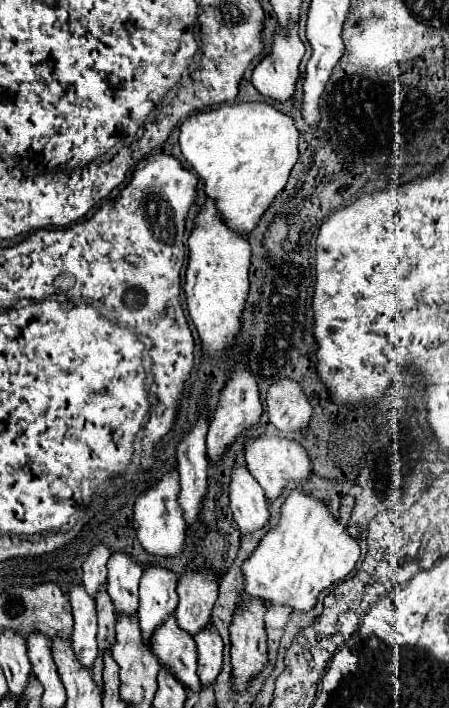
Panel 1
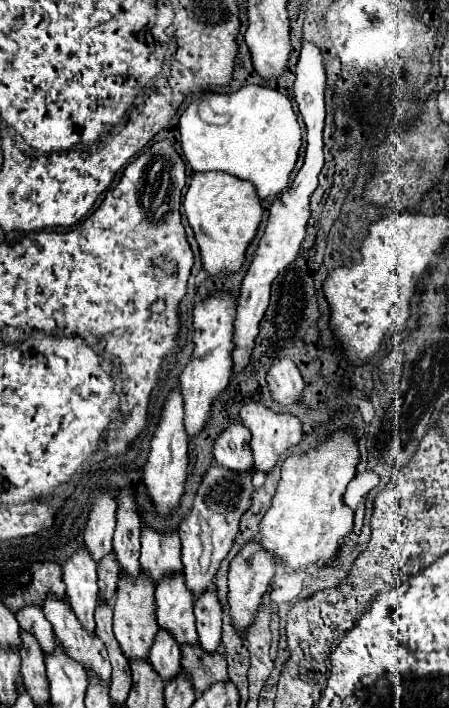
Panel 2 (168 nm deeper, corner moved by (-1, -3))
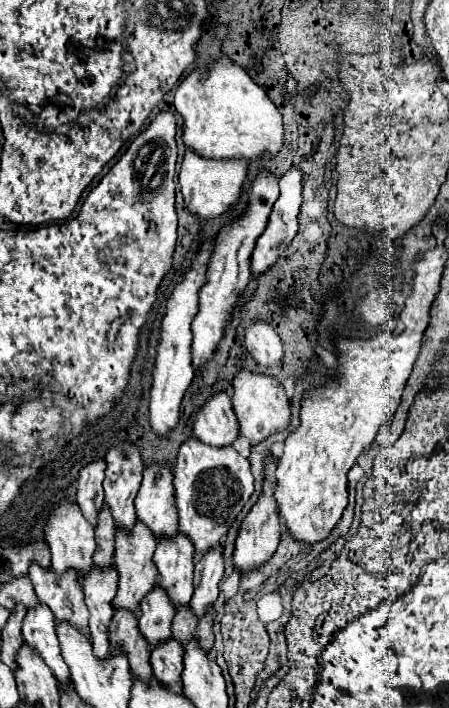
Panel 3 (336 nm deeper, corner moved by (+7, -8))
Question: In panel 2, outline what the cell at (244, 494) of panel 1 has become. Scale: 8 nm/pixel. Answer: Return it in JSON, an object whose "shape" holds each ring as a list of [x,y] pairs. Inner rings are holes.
{"shape":[[[242,423],[228,425],[228,429],[214,443],[216,463],[234,473],[252,473],[254,457],[248,443],[250,443],[250,433]]]}

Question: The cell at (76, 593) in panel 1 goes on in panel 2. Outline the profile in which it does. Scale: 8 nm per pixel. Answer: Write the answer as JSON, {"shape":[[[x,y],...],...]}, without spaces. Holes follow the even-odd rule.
{"shape":[[[86,549],[74,553],[64,565],[64,583],[68,603],[76,613],[78,621],[94,635],[94,611],[98,605],[98,583],[96,583],[96,563]]]}

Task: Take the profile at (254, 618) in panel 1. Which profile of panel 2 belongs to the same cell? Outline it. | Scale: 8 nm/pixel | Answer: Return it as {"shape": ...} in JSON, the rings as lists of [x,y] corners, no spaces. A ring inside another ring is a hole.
{"shape":[[[256,541],[244,545],[244,549],[232,559],[230,575],[228,575],[228,603],[230,603],[232,625],[240,637],[244,637],[246,629],[252,625],[254,615],[258,613],[258,607],[272,583],[274,573],[276,573],[276,559],[270,557]]]}

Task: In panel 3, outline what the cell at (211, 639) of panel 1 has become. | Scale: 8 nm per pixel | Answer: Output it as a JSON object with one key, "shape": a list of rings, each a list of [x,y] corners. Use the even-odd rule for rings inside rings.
{"shape":[[[224,544],[198,554],[196,568],[194,568],[194,596],[192,596],[192,610],[198,618],[216,602],[218,598],[218,584],[224,574],[224,558],[222,558]]]}

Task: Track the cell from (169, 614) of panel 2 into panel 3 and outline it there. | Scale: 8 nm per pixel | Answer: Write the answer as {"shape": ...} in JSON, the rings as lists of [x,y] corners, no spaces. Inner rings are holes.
{"shape":[[[176,532],[172,542],[158,542],[154,562],[160,572],[160,586],[168,592],[174,606],[188,604],[192,598],[194,546],[188,536]]]}

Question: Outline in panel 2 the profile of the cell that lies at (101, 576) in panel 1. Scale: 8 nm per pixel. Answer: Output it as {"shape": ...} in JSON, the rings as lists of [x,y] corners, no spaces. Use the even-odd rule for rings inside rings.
{"shape":[[[104,491],[94,499],[94,509],[84,531],[86,549],[88,553],[92,553],[96,563],[100,563],[102,557],[112,553],[114,529],[116,529],[116,501],[112,499],[110,491]]]}

